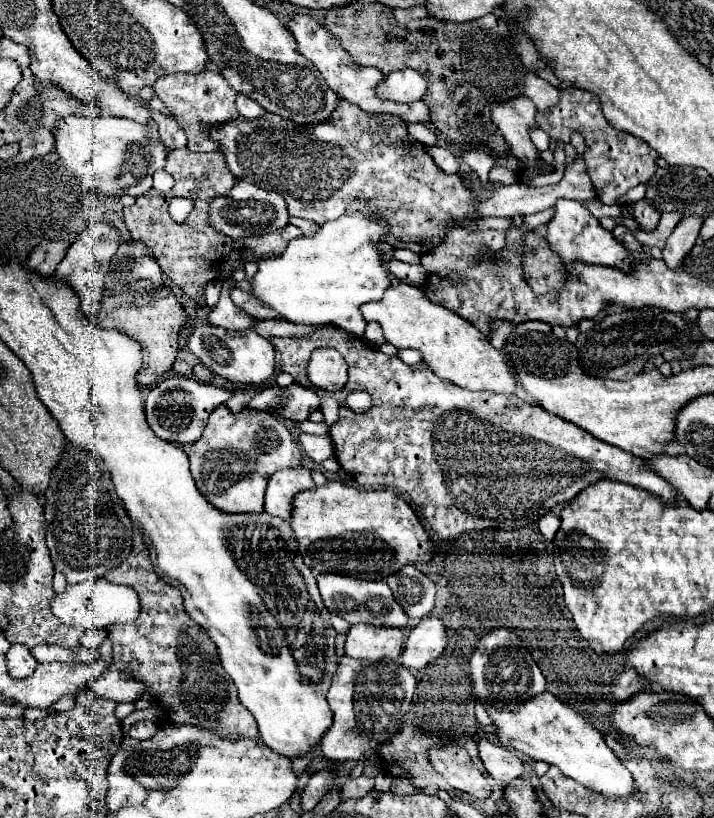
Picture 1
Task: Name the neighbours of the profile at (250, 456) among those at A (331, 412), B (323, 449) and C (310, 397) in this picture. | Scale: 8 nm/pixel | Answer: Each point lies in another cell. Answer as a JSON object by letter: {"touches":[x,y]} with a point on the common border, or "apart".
{"A":"apart","B":{"touches":[297,441]},"C":{"touches":[262,410]}}

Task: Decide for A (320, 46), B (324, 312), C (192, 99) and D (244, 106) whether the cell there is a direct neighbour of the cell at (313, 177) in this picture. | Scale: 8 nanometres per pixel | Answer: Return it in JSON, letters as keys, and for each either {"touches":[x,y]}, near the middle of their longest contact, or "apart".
{"A":{"touches":[356,105]},"B":{"touches":[365,213]},"C":{"touches":[219,126]},"D":{"touches":[253,118]}}

